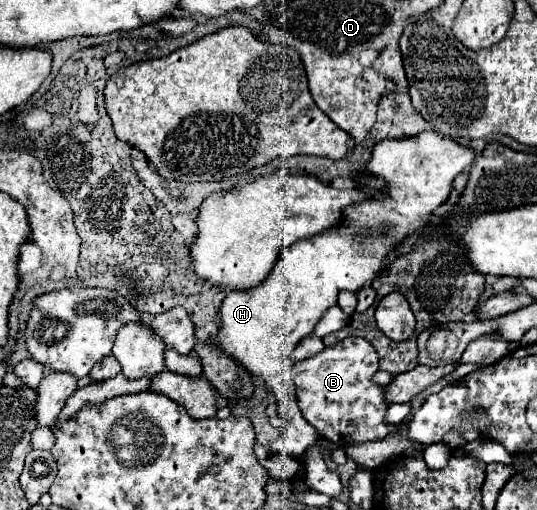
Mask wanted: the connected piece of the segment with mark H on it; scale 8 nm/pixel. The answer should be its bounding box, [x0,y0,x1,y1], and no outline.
[209,131,473,457]

